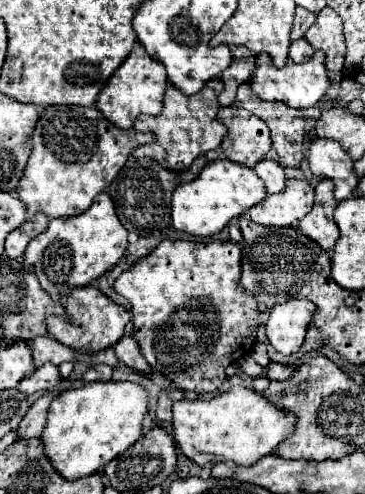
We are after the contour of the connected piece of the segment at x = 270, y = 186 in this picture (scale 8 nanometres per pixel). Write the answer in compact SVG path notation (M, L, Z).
M259 161L255 167L255 173L263 179L267 193L279 193L283 191L285 185L285 175L283 175L283 167L277 161Z

